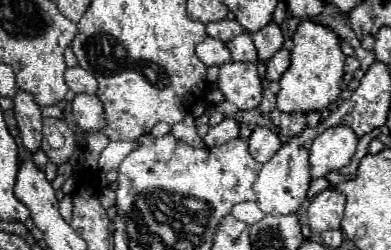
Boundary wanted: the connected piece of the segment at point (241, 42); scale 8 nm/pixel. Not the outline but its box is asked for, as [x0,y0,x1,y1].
[226,32,258,62]

